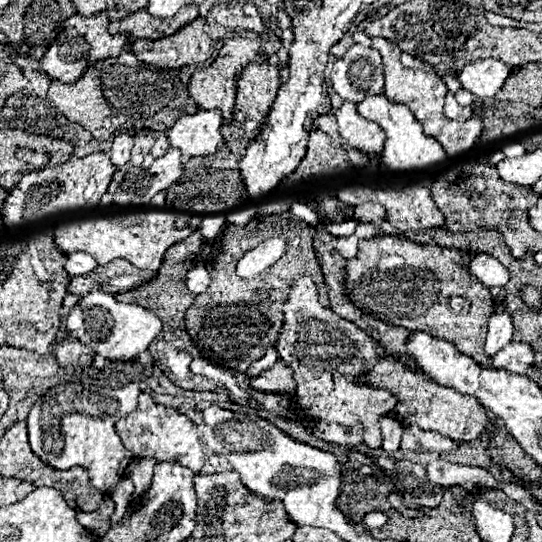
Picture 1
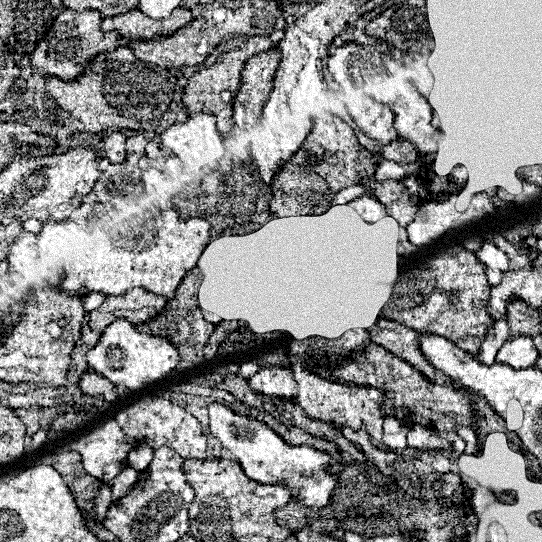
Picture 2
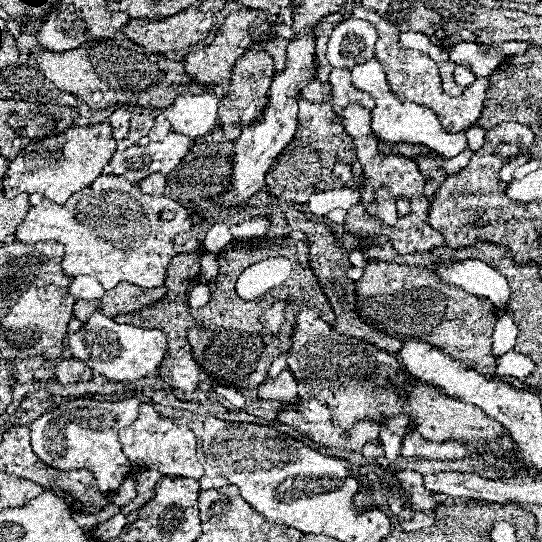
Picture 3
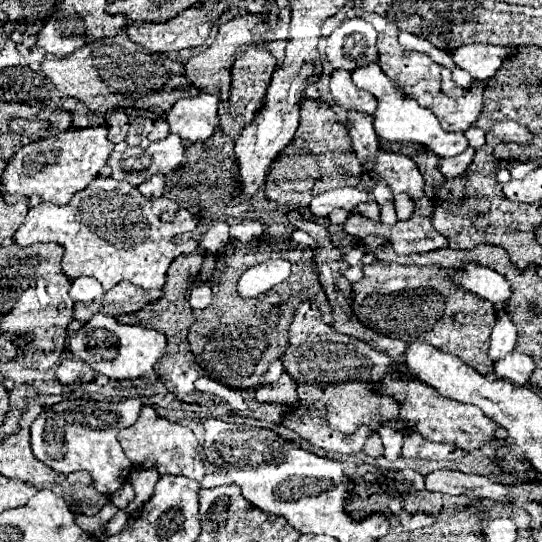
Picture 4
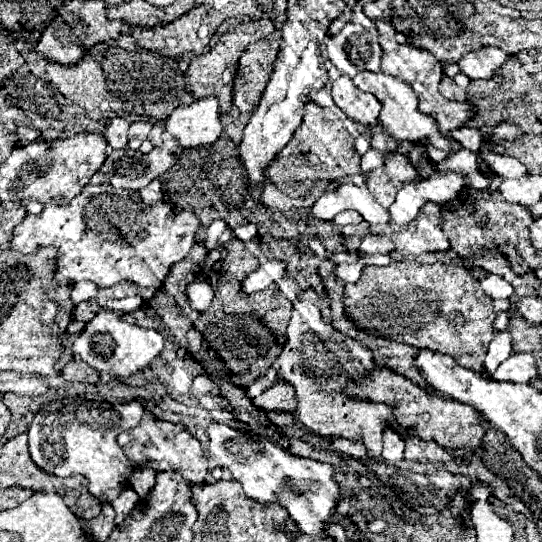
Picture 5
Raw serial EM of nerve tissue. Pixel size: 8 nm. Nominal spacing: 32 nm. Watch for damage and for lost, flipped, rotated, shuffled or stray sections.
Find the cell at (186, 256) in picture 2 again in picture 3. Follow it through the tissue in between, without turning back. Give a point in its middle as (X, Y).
(111, 230)

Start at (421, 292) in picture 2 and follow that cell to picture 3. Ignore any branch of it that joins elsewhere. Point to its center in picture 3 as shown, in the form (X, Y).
(406, 303)

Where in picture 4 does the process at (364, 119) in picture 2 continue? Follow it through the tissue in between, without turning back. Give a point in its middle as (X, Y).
(347, 97)

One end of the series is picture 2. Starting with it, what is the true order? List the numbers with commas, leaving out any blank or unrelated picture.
2, 5, 1, 4, 3

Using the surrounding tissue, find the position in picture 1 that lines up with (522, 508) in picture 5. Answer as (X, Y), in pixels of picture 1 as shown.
(521, 500)

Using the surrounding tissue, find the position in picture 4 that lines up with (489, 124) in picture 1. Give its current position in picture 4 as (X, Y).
(485, 104)

